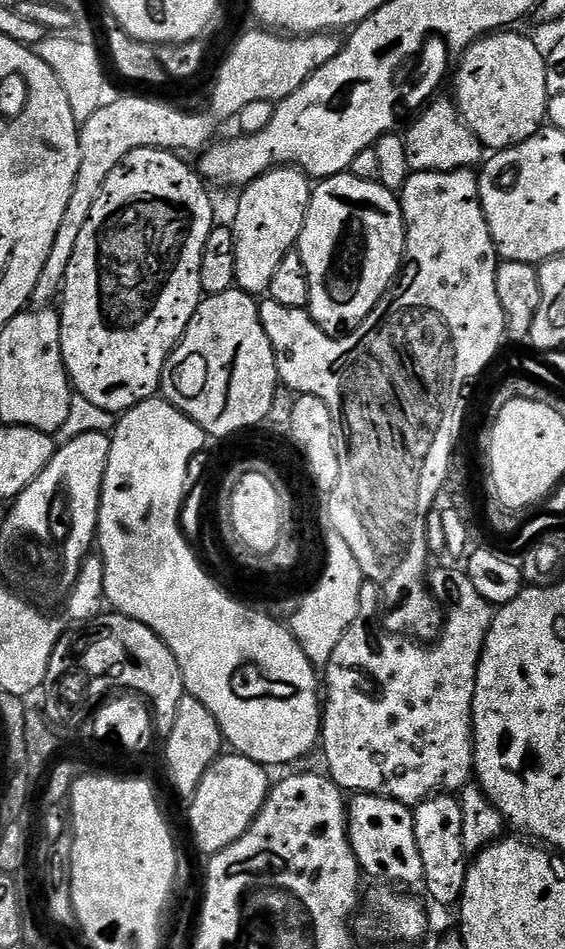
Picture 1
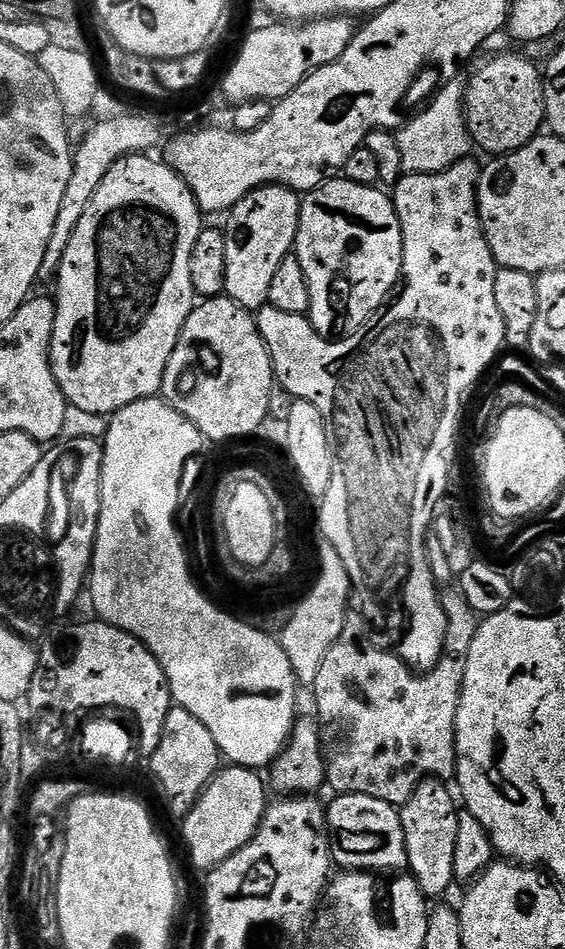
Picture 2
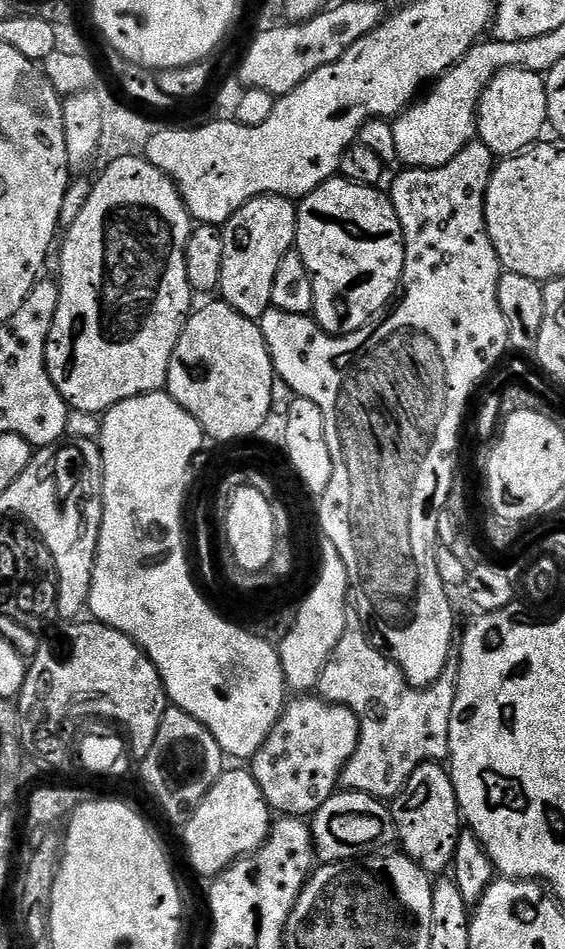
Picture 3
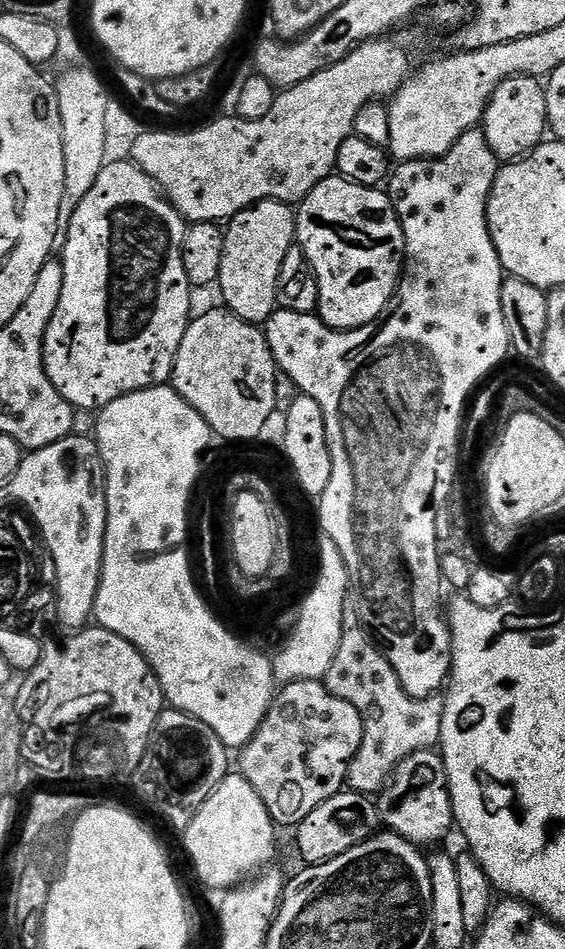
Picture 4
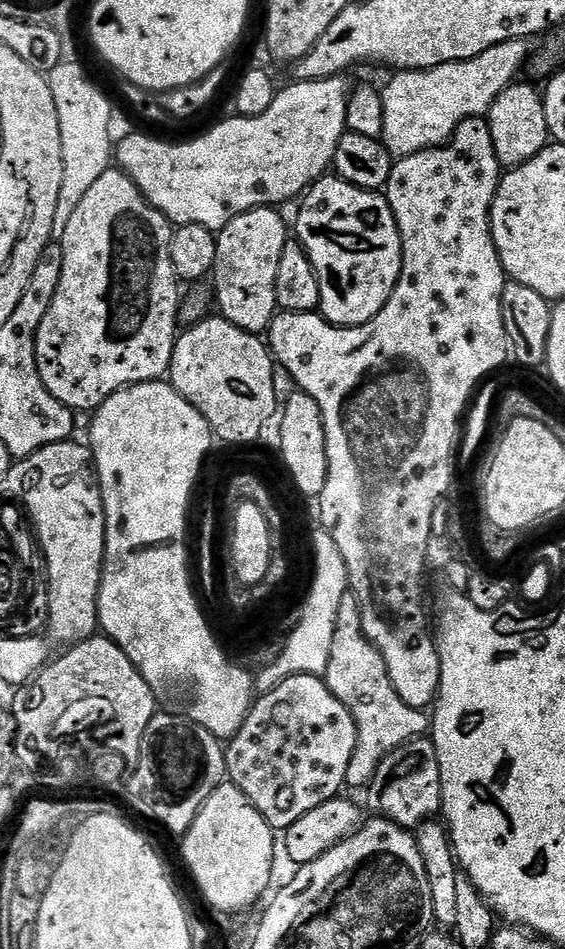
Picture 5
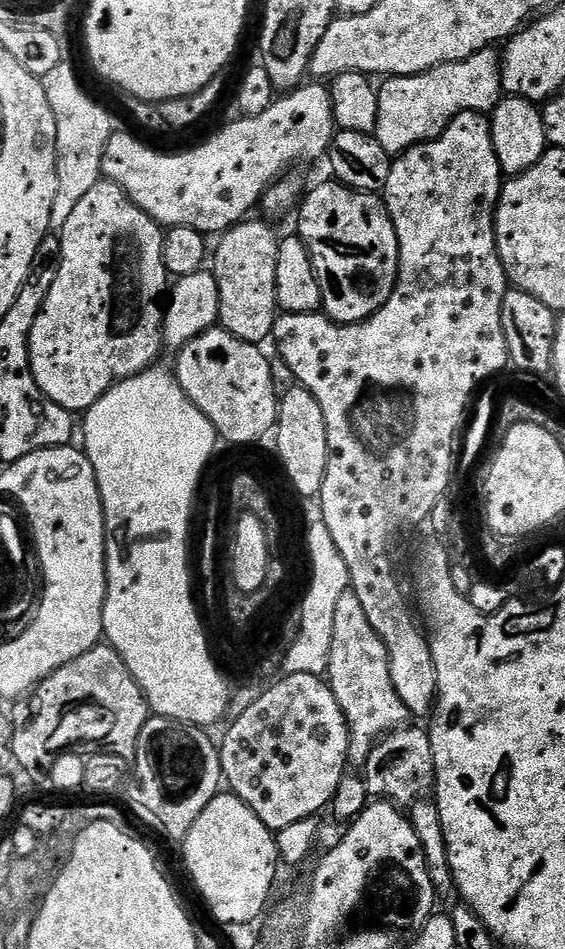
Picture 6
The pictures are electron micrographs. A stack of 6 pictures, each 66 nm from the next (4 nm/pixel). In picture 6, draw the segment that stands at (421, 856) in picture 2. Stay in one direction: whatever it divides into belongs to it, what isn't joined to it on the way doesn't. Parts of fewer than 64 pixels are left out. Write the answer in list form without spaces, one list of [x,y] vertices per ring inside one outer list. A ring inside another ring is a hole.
[[[405,726],[388,733],[372,747],[370,758],[362,769],[362,777],[372,798],[387,800],[397,806],[410,806],[433,791],[436,771],[432,737],[420,728]]]

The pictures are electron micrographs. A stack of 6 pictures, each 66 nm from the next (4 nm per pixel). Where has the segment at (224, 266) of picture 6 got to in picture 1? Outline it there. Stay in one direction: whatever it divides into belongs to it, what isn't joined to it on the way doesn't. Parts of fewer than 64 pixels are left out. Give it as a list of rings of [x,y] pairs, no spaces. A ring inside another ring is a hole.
[[[270,171],[264,176],[260,176],[254,182],[250,182],[239,193],[239,196],[241,196],[240,201],[236,204],[236,217],[230,221],[232,230],[232,257],[234,258],[234,266],[236,267],[235,287],[239,291],[249,294],[257,294],[256,292],[267,293],[272,287],[274,270],[278,270],[278,266],[282,266],[282,258],[286,258],[286,254],[297,247],[300,235],[302,234],[302,222],[304,221],[304,210],[306,207],[302,197],[305,195],[304,183],[306,183],[306,180],[299,171],[289,171],[292,172],[289,176],[284,172],[287,171]]]

